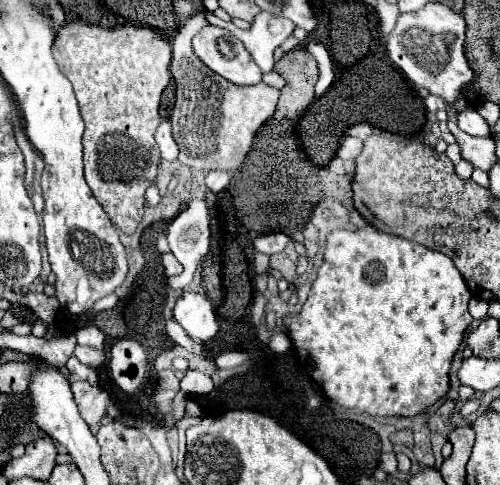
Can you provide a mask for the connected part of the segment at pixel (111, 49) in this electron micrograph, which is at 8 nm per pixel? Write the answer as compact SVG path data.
M70 22L56 34L54 58L64 76L72 82L82 118L86 122L82 136L86 182L94 198L102 204L104 212L110 214L114 226L118 226L124 234L134 234L144 216L144 192L154 182L160 162L160 150L154 140L154 132L162 120L158 112L160 98L172 78L172 46L162 32L140 24L104 28L100 24Z

